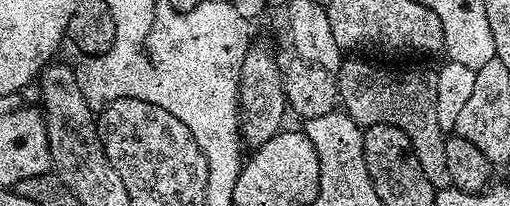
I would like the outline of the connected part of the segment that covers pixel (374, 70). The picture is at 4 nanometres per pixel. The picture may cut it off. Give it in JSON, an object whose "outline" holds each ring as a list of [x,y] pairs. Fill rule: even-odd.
{"outline":[[[348,58],[337,72],[342,110],[360,125],[397,124],[409,137],[417,153],[417,161],[421,161],[421,169],[425,169],[425,177],[429,177],[435,188],[446,188],[451,182],[449,165],[445,165],[447,139],[445,132],[437,125],[437,85],[434,74],[430,70],[394,71],[391,67],[374,67],[359,59],[362,58]]]}

